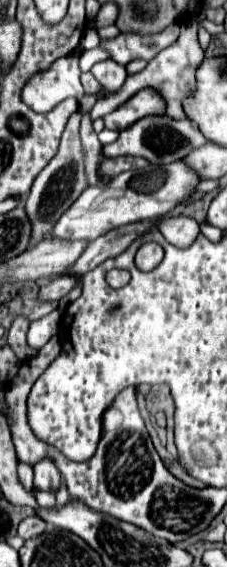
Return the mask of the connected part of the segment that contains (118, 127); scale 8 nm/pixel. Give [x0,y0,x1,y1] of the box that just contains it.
[103,89,165,131]

